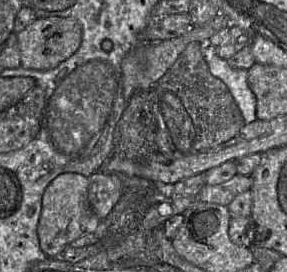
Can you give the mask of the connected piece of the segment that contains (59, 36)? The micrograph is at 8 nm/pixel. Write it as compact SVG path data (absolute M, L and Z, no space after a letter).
M53 16L36 18L24 30L17 34L21 56L21 67L34 70L51 70L72 56L80 47L82 28L71 17Z

